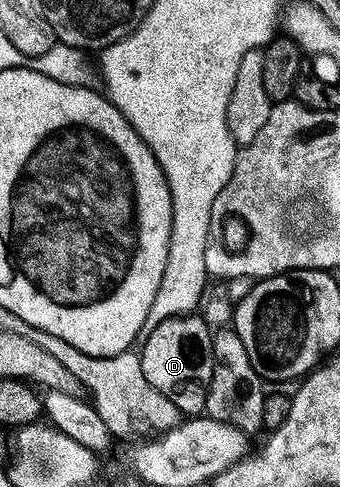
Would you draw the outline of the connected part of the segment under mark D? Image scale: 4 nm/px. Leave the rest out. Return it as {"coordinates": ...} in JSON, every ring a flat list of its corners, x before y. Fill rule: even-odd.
{"coordinates":[[201,315,167,318,140,346,143,375,155,391,163,391,171,403,185,415,205,413,205,400,213,374,213,334]]}

